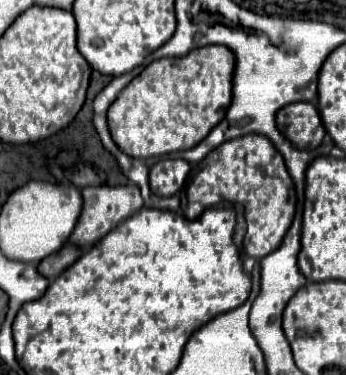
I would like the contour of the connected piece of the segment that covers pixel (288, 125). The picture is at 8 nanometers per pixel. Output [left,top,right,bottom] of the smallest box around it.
[277,102,327,150]

